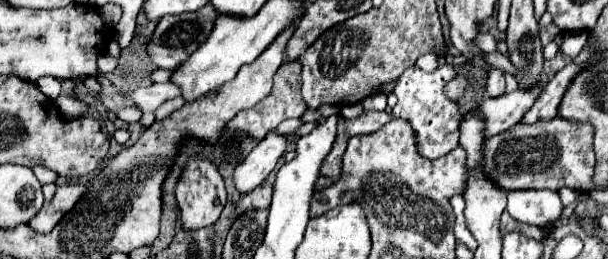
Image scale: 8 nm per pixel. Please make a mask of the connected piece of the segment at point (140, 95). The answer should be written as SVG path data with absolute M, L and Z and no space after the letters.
M152 83L148 87L140 87L134 93L130 93L130 99L142 109L142 117L139 122L148 128L155 121L156 107L160 107L164 101L180 97L180 95L182 95L182 91L180 91L180 87L176 87L176 83Z

